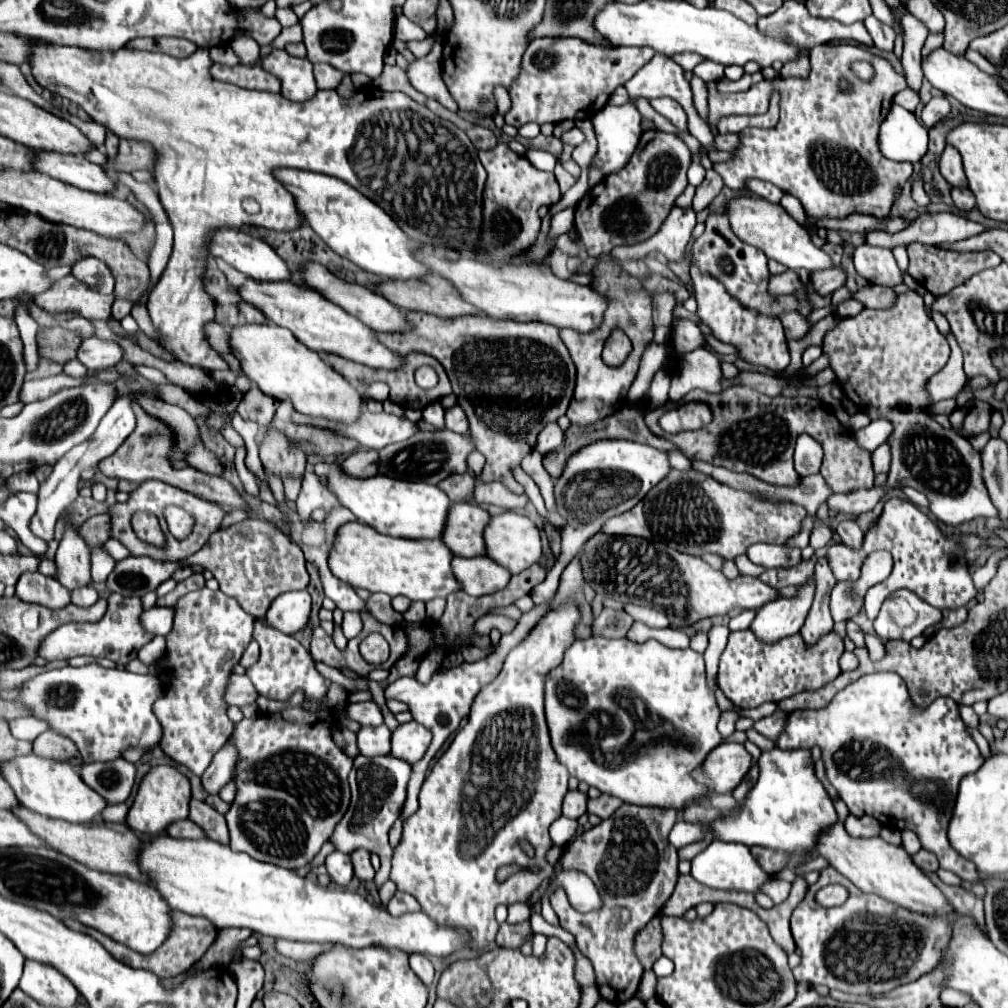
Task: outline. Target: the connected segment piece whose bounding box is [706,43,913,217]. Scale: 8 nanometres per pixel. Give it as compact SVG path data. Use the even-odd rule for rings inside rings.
M831 43L817 45L810 50L811 71L807 79L775 77L771 81L761 81L761 83L753 85L745 93L731 93L731 95L719 95L715 81L706 83L711 125L715 125L725 115L765 113L769 108L771 91L781 93L781 119L779 119L777 127L773 127L773 129L751 127L747 131L741 131L741 147L735 151L735 159L731 159L727 163L717 163L717 165L713 165L713 169L723 177L725 185L735 191L745 189L745 179L749 179L749 177L769 181L769 183L781 187L785 193L797 197L801 201L805 213L811 217L847 217L851 213L889 217L889 211L895 201L895 187L903 185L911 177L913 167L911 167L911 163L899 163L899 161L887 159L879 151L877 135L879 135L879 127L881 127L887 111L891 109L893 95L907 87L905 77L895 73L893 67L885 59L881 59L857 45L828 44ZM853 61L871 63L875 67L875 79L871 79L871 83L859 83L859 79L855 79L855 75L851 71ZM839 79L847 79L853 85L853 91L847 95L841 93Z

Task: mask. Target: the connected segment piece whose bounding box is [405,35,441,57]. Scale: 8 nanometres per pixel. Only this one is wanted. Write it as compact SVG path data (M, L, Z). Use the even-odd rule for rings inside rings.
M435 35L435 37L427 37L425 41L407 41L405 45L407 45L407 49L409 49L415 57L423 57L423 55L429 53L429 49L431 49L431 45L433 45L435 39L441 39L441 37Z

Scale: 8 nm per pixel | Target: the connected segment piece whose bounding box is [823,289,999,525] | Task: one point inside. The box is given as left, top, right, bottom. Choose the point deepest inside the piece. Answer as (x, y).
(882, 358)

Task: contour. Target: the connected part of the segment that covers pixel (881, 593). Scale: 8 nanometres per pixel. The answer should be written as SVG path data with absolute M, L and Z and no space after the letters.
M893 497L885 503L883 513L879 515L877 523L865 531L865 539L859 547L859 551L851 551L851 547L845 547L843 543L831 545L827 551L829 565L839 581L857 581L861 573L861 563L863 559L879 549L887 549L893 559L893 573L883 581L873 585L867 591L865 597L865 611L869 619L875 619L879 613L883 601L897 589L907 587L915 591L921 599L931 603L937 609L959 609L967 605L971 597L971 575L969 575L969 561L967 561L967 551L963 549L961 541L949 539L943 535L943 531L911 501Z

